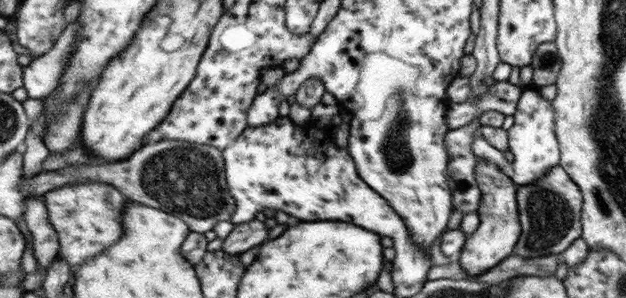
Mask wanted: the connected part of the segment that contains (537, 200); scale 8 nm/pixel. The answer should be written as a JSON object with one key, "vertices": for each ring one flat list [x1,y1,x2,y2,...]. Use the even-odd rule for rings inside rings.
{"vertices":[[561,165,531,185,521,185,518,193,521,208,522,238,516,255,531,257,561,254,571,243,581,238,582,193,579,186,565,173]]}

